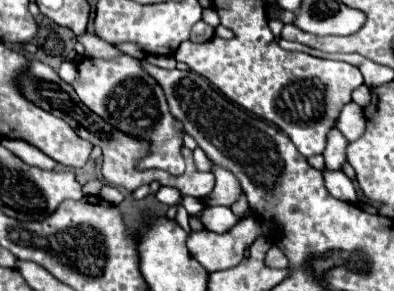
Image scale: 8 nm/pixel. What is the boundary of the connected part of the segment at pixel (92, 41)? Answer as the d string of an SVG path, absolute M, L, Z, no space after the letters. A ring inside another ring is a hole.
M83 32L77 40L85 46L85 56L89 56L89 58L115 58L121 54L111 44L107 44L105 40L101 40L99 36L95 36L91 32Z

